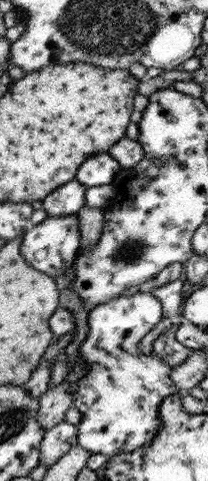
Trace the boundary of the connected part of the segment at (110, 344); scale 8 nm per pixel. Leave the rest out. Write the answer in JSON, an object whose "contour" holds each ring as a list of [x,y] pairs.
{"contour":[[[138,292],[132,296],[118,296],[89,310],[90,332],[79,349],[89,367],[77,383],[78,391],[75,394],[74,408],[82,414],[77,425],[77,443],[91,454],[102,453],[112,456],[116,453],[130,453],[134,449],[140,449],[142,445],[148,445],[162,429],[159,411],[163,398],[183,394],[170,380],[172,368],[164,364],[153,351],[149,355],[145,355],[139,349],[140,341],[159,321],[162,321],[160,299],[152,297],[149,292]]]}

